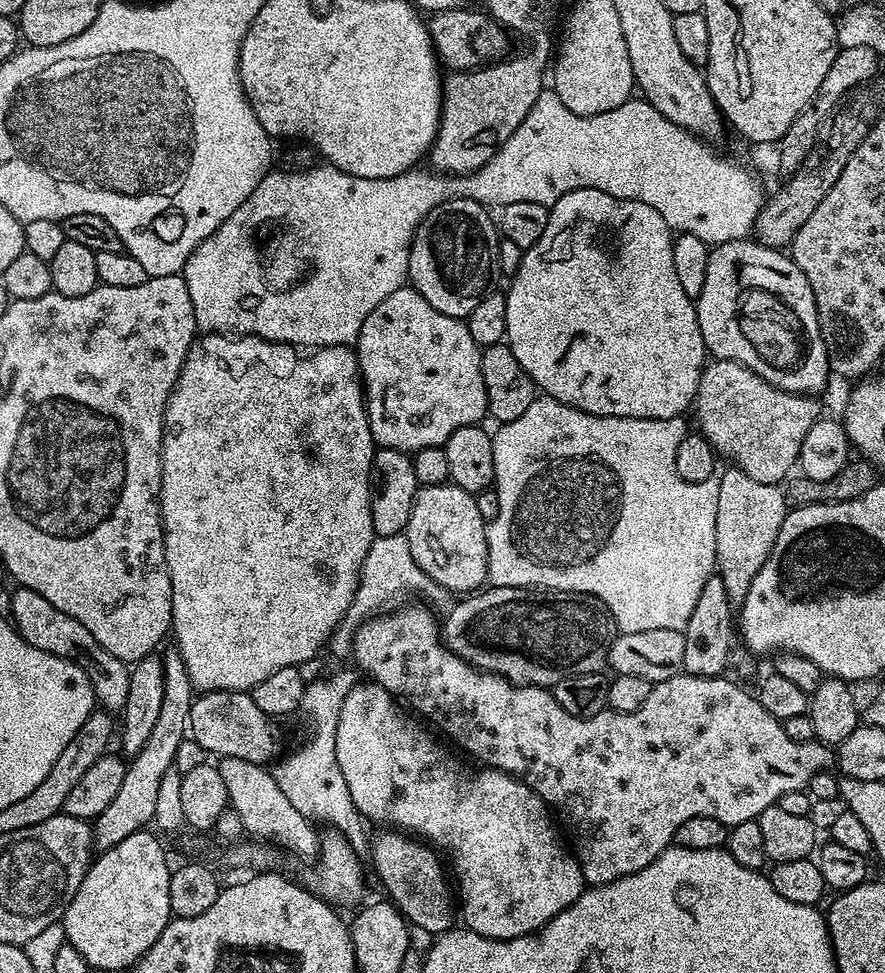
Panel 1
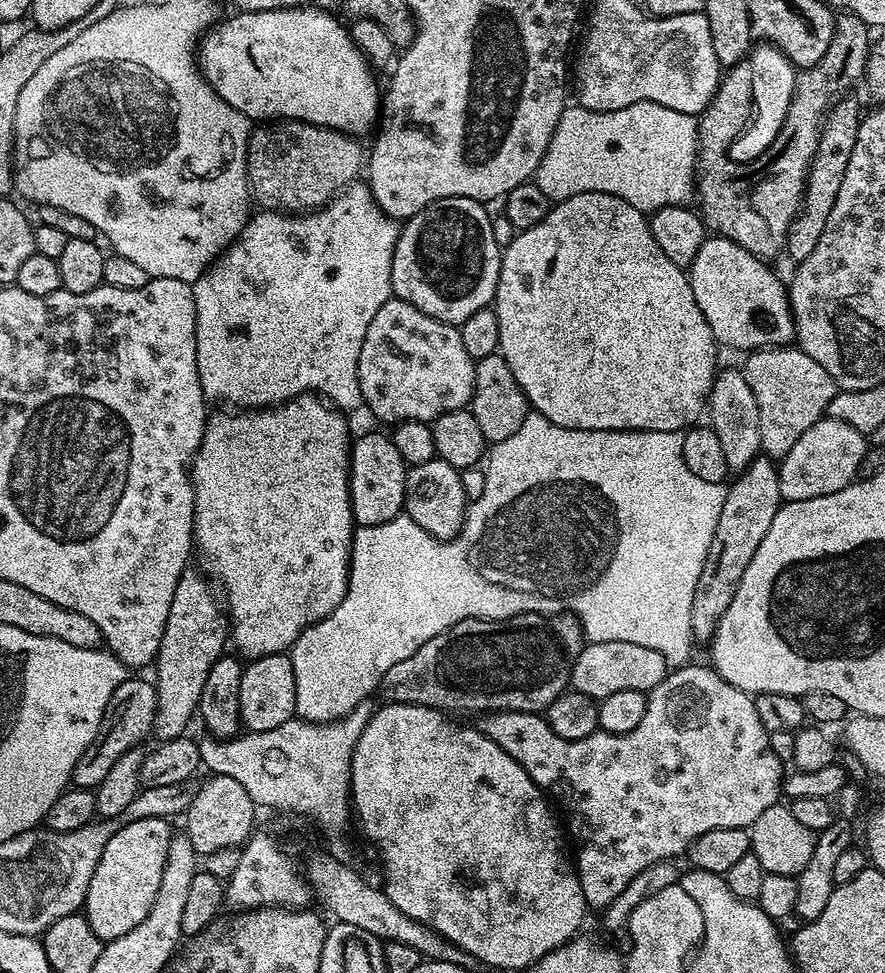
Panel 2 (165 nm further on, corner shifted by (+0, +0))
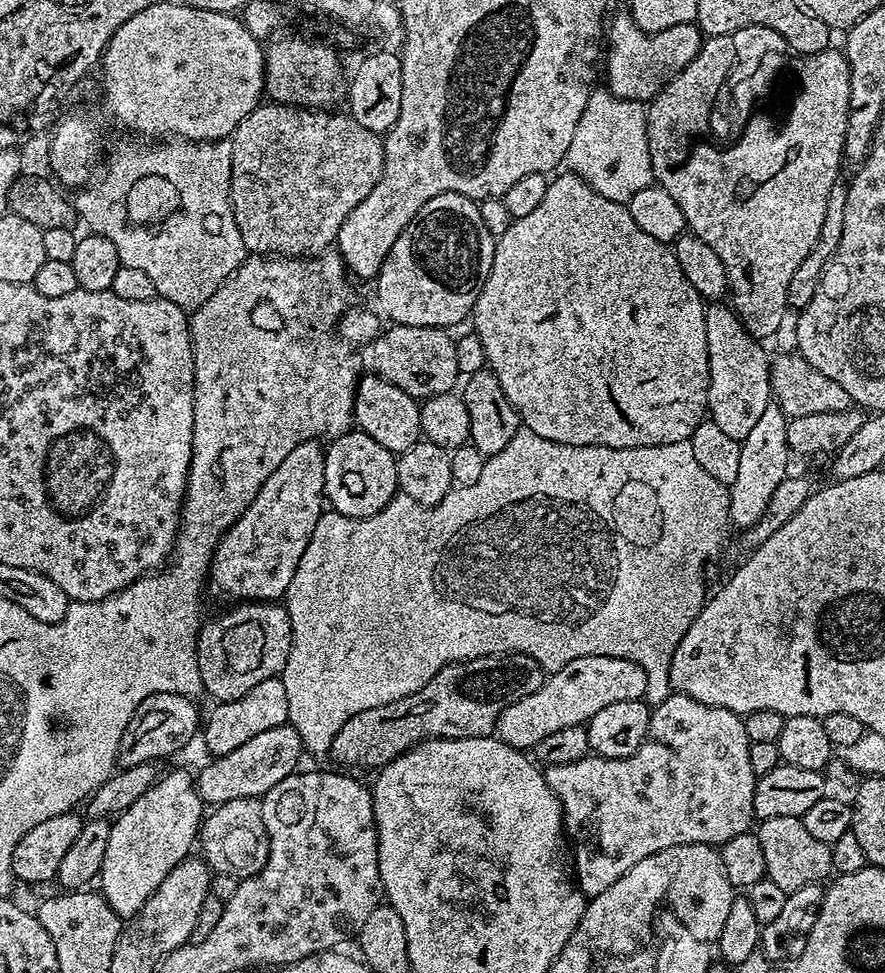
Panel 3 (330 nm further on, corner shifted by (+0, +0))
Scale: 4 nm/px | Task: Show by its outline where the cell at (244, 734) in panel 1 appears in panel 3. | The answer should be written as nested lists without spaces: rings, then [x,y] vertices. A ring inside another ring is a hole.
[[[247,601],[231,605],[230,609],[208,619],[201,625],[197,636],[199,673],[207,697],[212,696],[217,703],[242,698],[246,691],[266,678],[283,673],[286,659],[289,658],[293,640],[293,628],[288,609],[276,602]]]

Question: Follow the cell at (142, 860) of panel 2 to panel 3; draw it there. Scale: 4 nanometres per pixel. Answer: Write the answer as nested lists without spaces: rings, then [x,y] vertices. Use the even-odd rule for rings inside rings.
[[[165,771],[160,781],[150,786],[134,806],[111,821],[110,842],[106,845],[106,858],[102,858],[98,891],[114,914],[131,918],[140,913],[150,894],[162,886],[162,878],[178,862],[188,859],[205,815],[206,805],[196,793],[193,773]]]

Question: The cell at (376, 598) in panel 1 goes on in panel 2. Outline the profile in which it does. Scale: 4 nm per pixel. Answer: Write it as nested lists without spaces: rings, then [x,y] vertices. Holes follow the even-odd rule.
[[[532,410],[529,411],[526,422],[522,422],[522,426],[518,426],[518,430],[514,430],[514,434],[510,434],[510,438],[506,438],[506,442],[498,442],[491,445],[490,451],[486,456],[486,467],[484,468],[486,491],[482,493],[482,498],[469,503],[464,524],[460,527],[460,533],[453,536],[451,540],[434,538],[429,532],[422,530],[422,526],[418,526],[418,522],[414,522],[407,514],[395,516],[390,522],[382,522],[378,526],[357,527],[352,534],[352,562],[348,574],[347,594],[344,595],[340,605],[329,616],[322,618],[317,624],[313,624],[312,627],[306,629],[292,643],[290,649],[292,665],[294,666],[296,716],[302,720],[313,720],[316,724],[329,724],[332,720],[340,719],[342,714],[352,712],[363,700],[367,700],[373,695],[371,692],[375,693],[379,689],[382,678],[386,674],[386,670],[390,670],[390,666],[395,666],[398,662],[402,662],[402,658],[410,658],[410,654],[414,654],[414,650],[418,650],[418,646],[430,642],[430,638],[442,634],[450,626],[470,618],[502,621],[523,612],[571,614],[579,620],[584,628],[585,637],[591,642],[634,642],[637,646],[646,646],[649,650],[658,650],[658,654],[662,654],[670,666],[683,666],[689,663],[693,659],[692,648],[694,649],[692,631],[690,630],[690,606],[694,602],[694,590],[698,586],[698,574],[702,574],[702,562],[706,562],[706,554],[710,550],[710,538],[714,538],[714,526],[718,526],[718,514],[722,514],[722,502],[724,501],[726,488],[724,484],[702,482],[702,478],[696,477],[695,474],[690,474],[690,469],[687,468],[686,462],[682,458],[683,437],[684,432],[671,432],[670,430],[642,430],[641,432],[627,432],[626,430],[570,430],[566,426],[558,426],[554,422],[550,422],[550,418],[546,418],[541,412]]]

